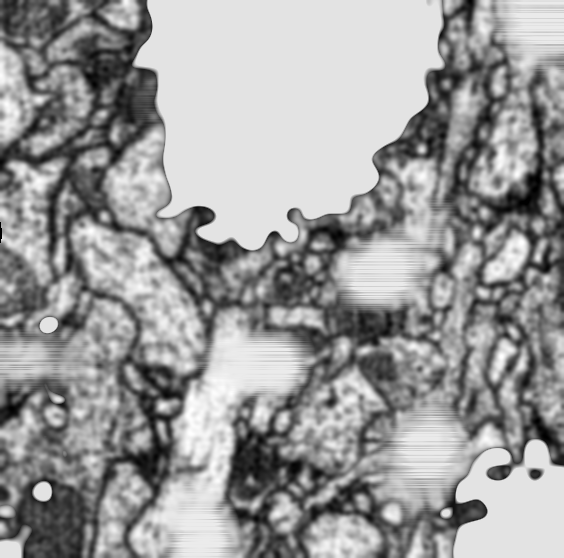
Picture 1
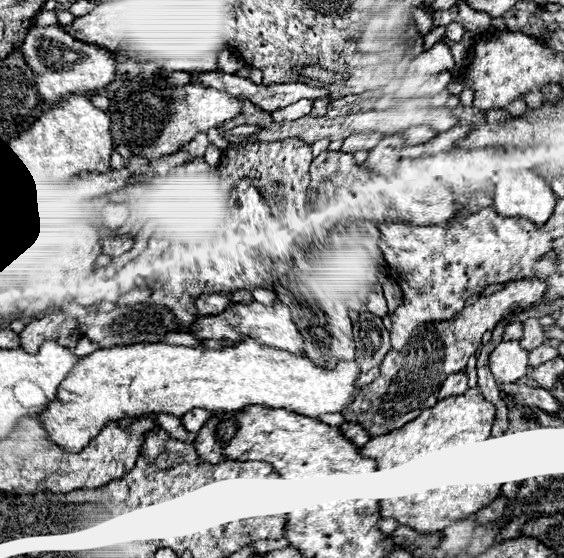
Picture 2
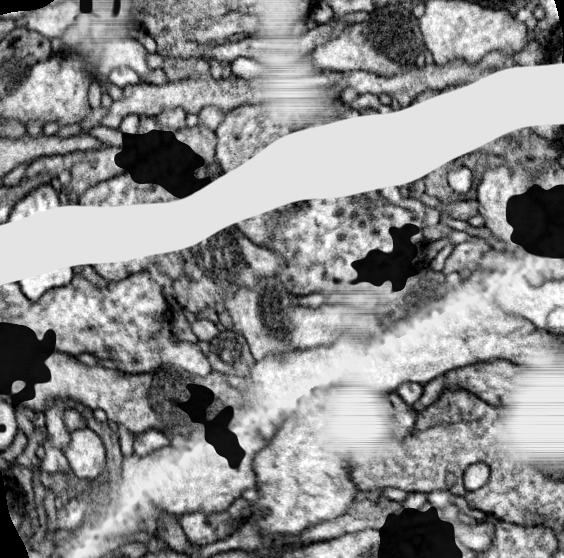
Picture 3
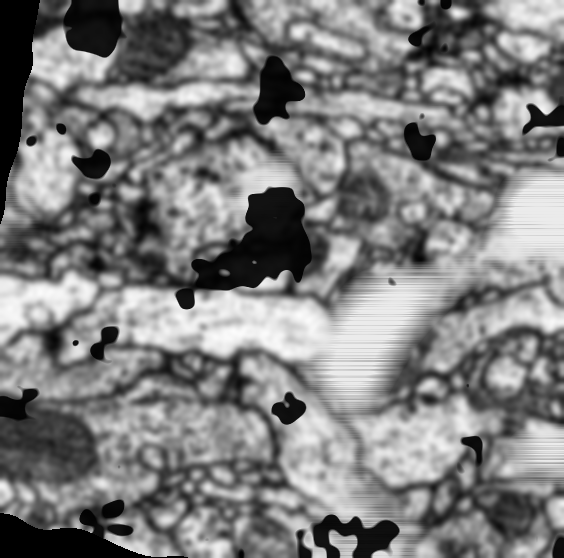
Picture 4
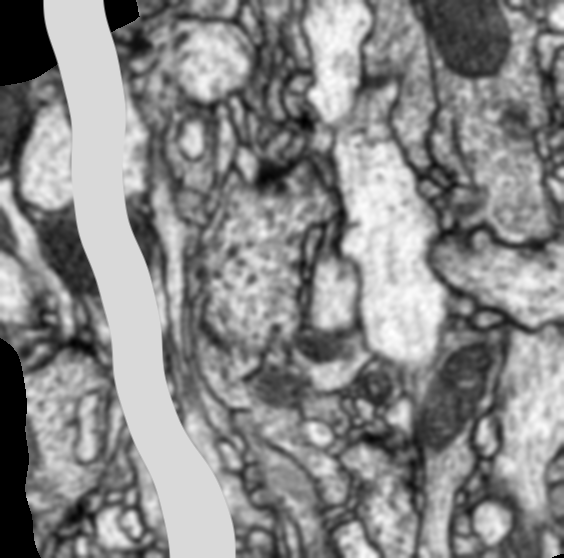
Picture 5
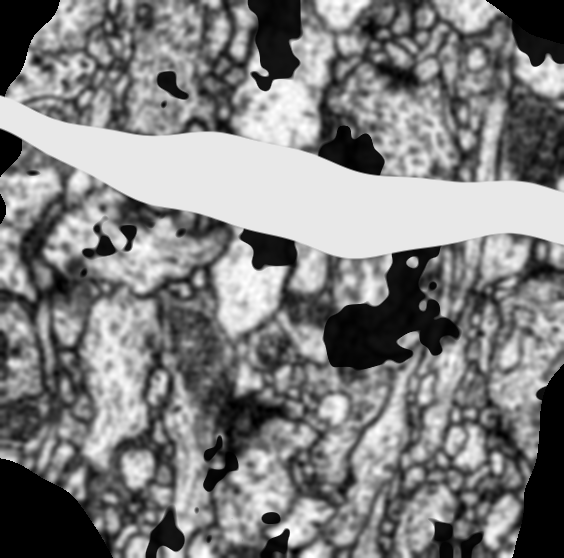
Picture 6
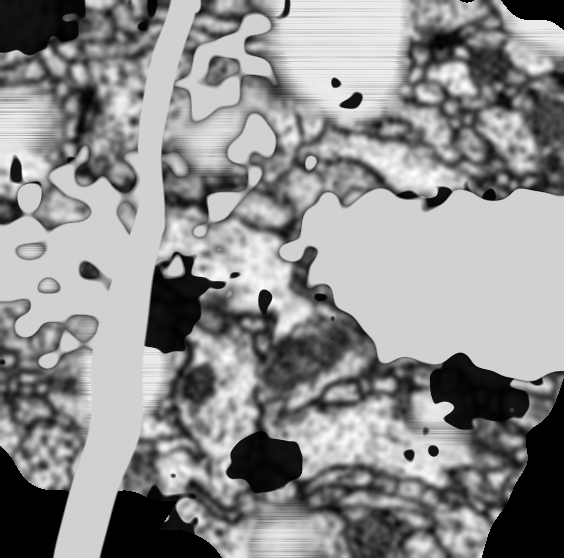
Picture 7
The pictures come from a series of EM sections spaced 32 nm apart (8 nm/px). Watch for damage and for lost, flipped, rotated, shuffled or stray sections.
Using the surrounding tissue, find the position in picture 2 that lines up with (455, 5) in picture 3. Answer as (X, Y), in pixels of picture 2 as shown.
(56, 114)

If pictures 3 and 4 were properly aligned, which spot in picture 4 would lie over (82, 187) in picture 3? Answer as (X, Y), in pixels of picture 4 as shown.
(495, 191)

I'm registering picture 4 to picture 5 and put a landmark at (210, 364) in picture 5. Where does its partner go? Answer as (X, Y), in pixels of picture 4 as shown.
(295, 132)

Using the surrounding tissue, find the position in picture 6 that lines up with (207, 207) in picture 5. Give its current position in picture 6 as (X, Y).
(457, 107)

